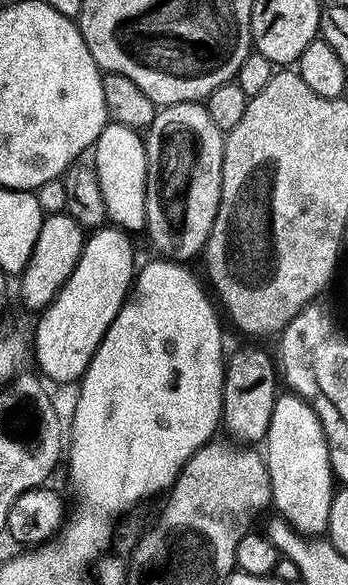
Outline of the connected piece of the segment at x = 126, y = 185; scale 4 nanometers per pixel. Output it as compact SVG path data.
M115 122L105 124L94 145L94 159L102 198L106 202L108 220L129 234L146 225L146 186L148 185L148 159L144 149L144 136L135 128Z

